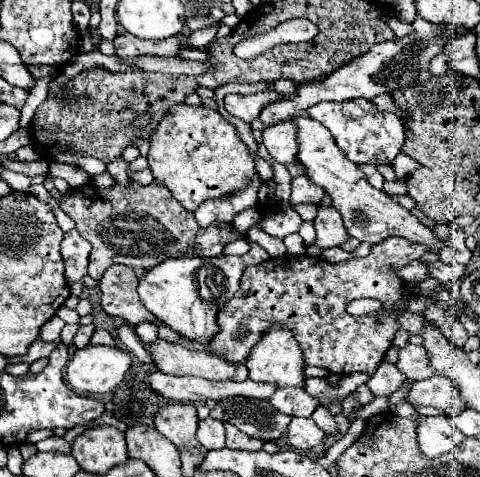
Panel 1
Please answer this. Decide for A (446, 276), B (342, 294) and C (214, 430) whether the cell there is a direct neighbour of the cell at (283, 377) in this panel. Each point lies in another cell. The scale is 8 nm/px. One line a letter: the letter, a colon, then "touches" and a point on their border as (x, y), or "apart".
A: apart
B: touches (291, 331)
C: apart

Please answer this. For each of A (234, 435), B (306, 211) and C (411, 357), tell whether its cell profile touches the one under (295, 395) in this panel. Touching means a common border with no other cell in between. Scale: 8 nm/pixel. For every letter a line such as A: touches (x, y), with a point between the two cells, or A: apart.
A: apart
B: apart
C: apart

